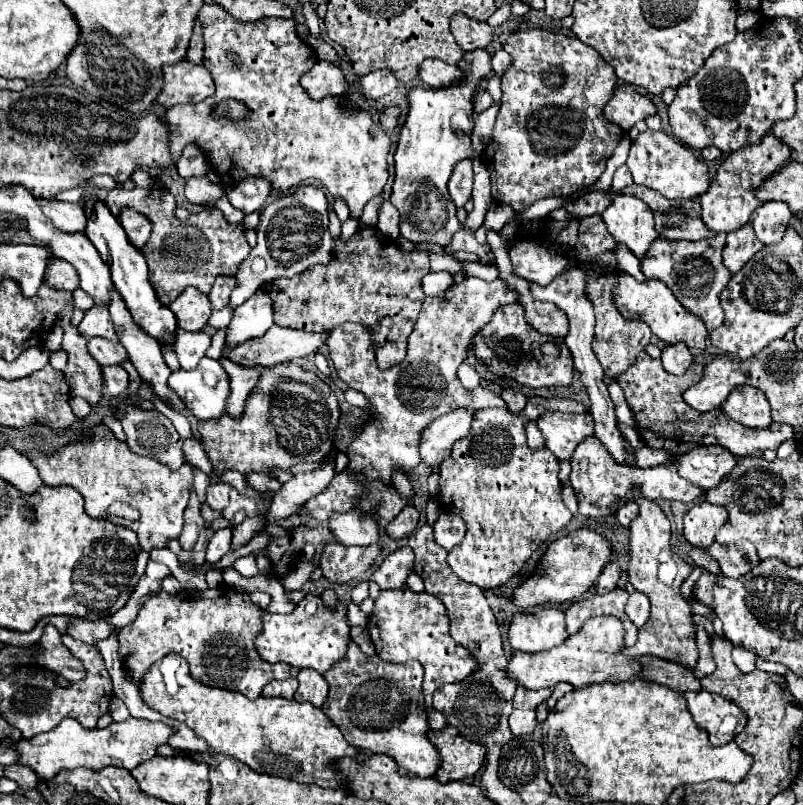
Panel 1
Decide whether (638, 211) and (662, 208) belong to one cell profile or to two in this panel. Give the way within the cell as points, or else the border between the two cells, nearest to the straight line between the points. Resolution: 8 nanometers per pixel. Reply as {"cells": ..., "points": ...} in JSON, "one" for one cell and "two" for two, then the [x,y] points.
{"cells":"two","points":[[618,193],[638,197],[651,208],[654,215],[654,226],[660,236]]}

